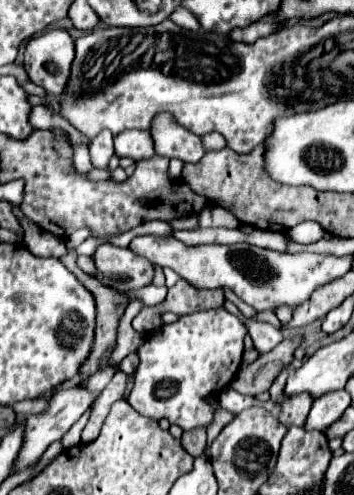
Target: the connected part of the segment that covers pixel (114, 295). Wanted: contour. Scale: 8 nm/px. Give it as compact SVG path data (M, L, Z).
M72 252L67 253L65 256L60 258L61 262L65 265L66 268L69 268L69 271L74 273L81 284L95 296L95 302L97 302L97 328L95 328L95 342L93 342L93 350L87 358L87 362L81 366L81 376L85 380L89 380L97 370L101 368L109 368L109 362L111 362L111 352L117 344L117 328L119 328L119 322L121 322L121 316L125 312L125 294L121 292L113 292L113 288L105 288L105 284L101 284L97 278L93 276L87 276L85 272L81 272L81 269L77 265L77 256Z

